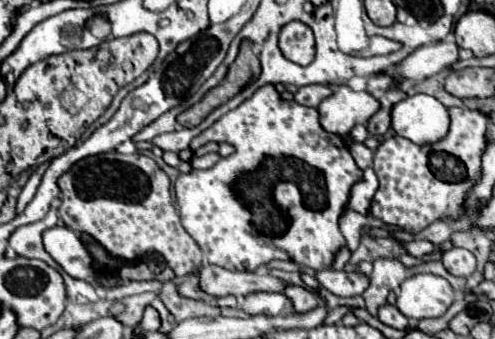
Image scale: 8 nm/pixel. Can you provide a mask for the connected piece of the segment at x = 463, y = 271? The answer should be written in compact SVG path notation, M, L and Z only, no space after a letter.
M455 247L443 255L443 265L451 275L469 277L475 271L477 261L475 261L475 255L471 251Z

